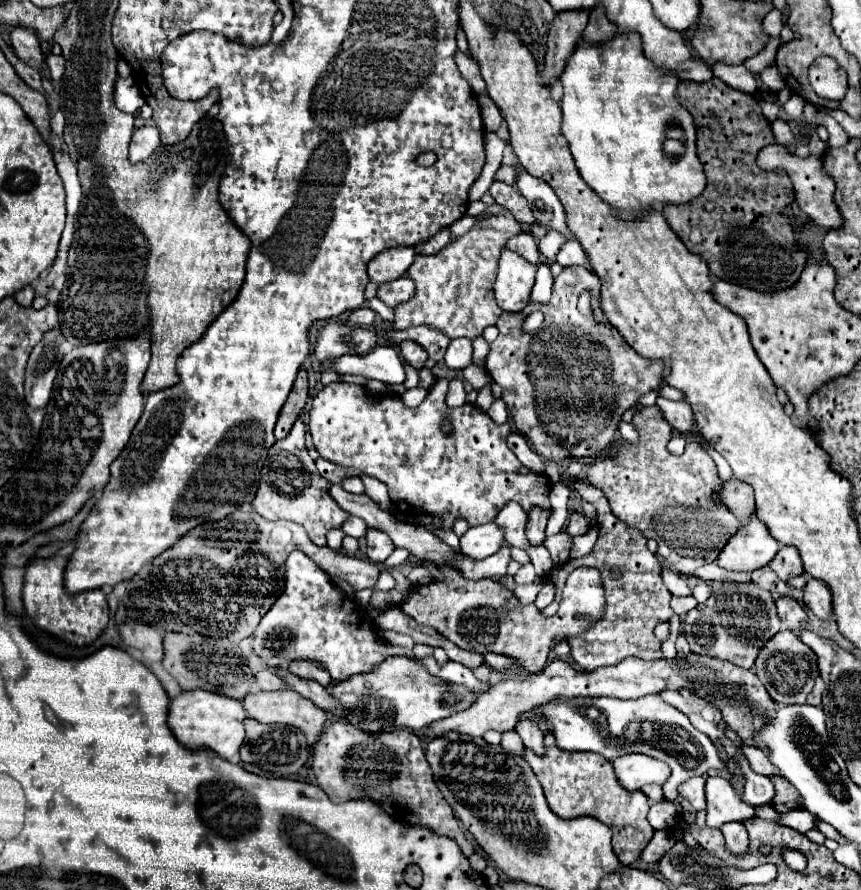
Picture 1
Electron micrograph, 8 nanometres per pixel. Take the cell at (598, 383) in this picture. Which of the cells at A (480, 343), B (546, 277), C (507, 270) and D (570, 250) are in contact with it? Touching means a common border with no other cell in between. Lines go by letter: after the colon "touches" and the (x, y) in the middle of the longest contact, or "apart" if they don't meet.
A: touches (487, 355)
B: touches (550, 296)
C: touches (515, 311)
D: touches (575, 265)

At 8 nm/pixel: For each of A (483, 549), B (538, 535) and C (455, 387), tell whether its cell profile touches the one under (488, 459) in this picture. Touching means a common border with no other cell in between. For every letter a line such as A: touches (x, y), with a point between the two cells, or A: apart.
A: touches (481, 523)
B: touches (539, 506)
C: touches (446, 402)

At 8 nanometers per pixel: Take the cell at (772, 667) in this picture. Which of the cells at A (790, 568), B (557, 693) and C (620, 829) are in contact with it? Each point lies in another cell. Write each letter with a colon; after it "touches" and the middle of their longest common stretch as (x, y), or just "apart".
A: apart
B: touches (763, 686)
C: apart

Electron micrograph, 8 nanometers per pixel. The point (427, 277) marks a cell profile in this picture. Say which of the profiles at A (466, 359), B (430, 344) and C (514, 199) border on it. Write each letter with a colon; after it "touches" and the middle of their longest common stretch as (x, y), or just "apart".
A: touches (461, 337)
B: touches (421, 325)
C: touches (514, 217)

